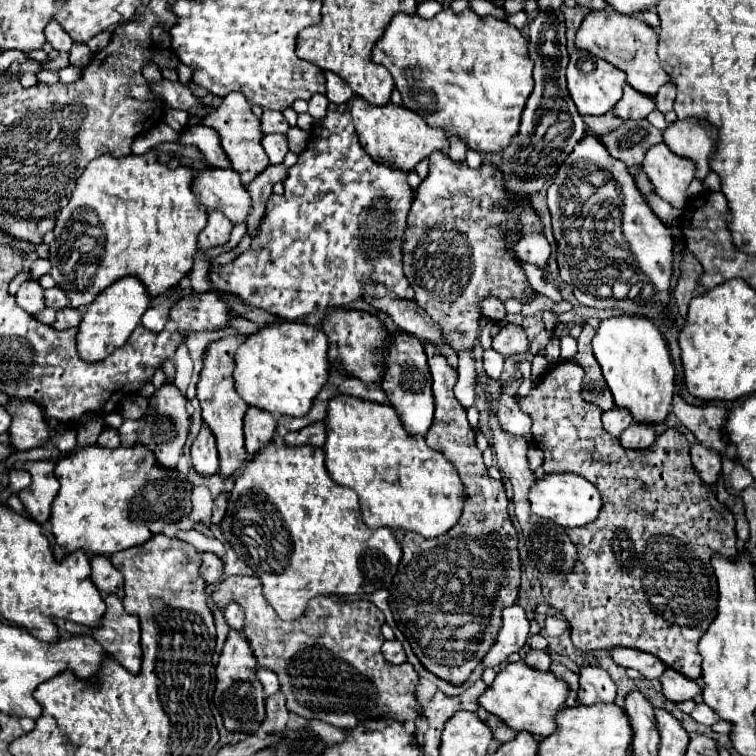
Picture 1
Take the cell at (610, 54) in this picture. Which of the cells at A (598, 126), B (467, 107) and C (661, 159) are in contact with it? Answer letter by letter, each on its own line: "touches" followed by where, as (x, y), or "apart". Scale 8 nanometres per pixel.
A: apart
B: apart
C: apart

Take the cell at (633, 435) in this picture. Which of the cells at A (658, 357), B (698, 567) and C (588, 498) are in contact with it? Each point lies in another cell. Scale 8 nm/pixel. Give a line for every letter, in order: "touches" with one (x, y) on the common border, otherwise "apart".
A: touches (643, 423)
B: touches (635, 448)
C: apart

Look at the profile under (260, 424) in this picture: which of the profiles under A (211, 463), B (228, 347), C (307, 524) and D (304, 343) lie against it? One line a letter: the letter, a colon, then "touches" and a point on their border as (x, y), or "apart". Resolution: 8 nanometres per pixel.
A: apart
B: touches (243, 433)
C: touches (263, 447)
D: touches (260, 408)

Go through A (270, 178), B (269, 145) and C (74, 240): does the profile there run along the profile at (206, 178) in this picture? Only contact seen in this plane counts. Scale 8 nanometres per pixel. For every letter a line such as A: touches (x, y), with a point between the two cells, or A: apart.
A: touches (251, 202)
B: apart
C: touches (196, 196)

